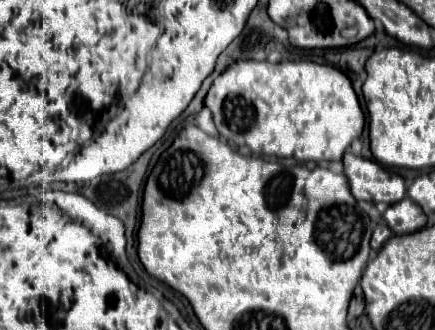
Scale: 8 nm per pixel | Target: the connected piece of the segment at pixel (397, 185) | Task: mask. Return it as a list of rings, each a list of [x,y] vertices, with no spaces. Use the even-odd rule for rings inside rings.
[[[347,150],[343,164],[345,164],[345,176],[351,186],[351,194],[357,200],[375,202],[375,204],[379,202],[395,204],[407,194],[405,180],[393,170],[373,160],[355,156],[353,152]]]

